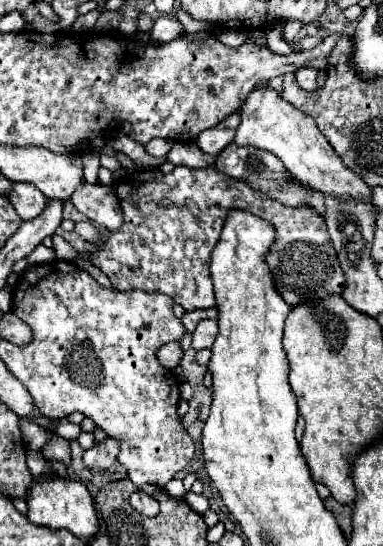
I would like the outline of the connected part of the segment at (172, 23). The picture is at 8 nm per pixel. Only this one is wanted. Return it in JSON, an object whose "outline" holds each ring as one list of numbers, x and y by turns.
{"outline":[[162,16,160,20,154,22,154,28,150,32,150,42,160,46,160,44,166,44,166,42,174,40,176,36,182,36,182,34,184,34,184,26,176,18]]}

